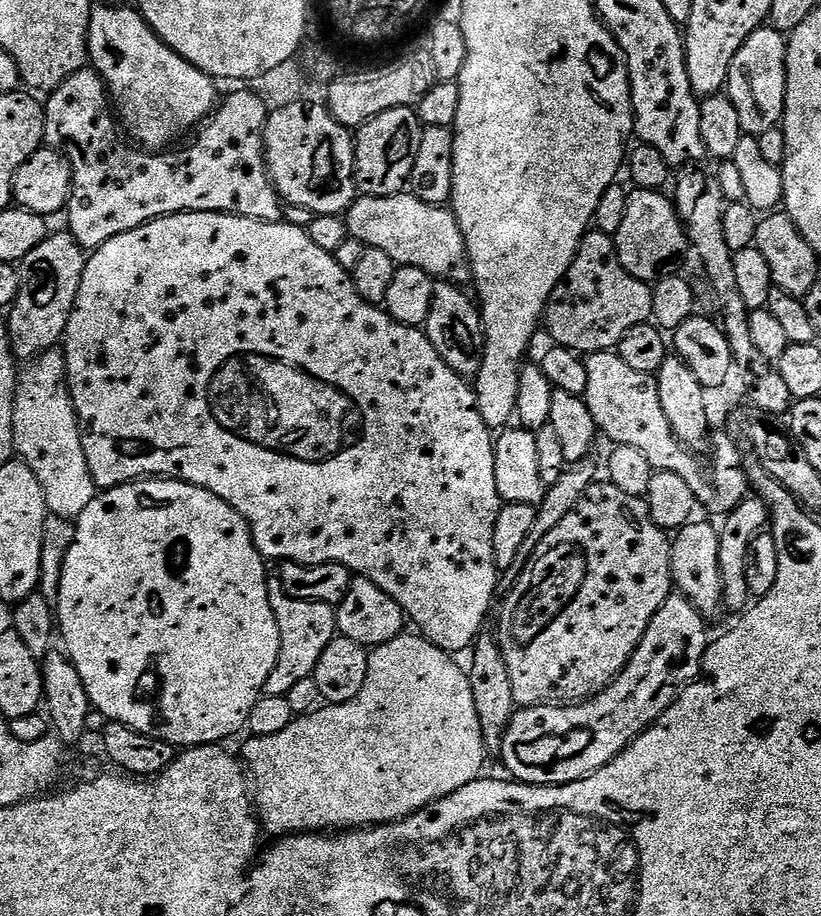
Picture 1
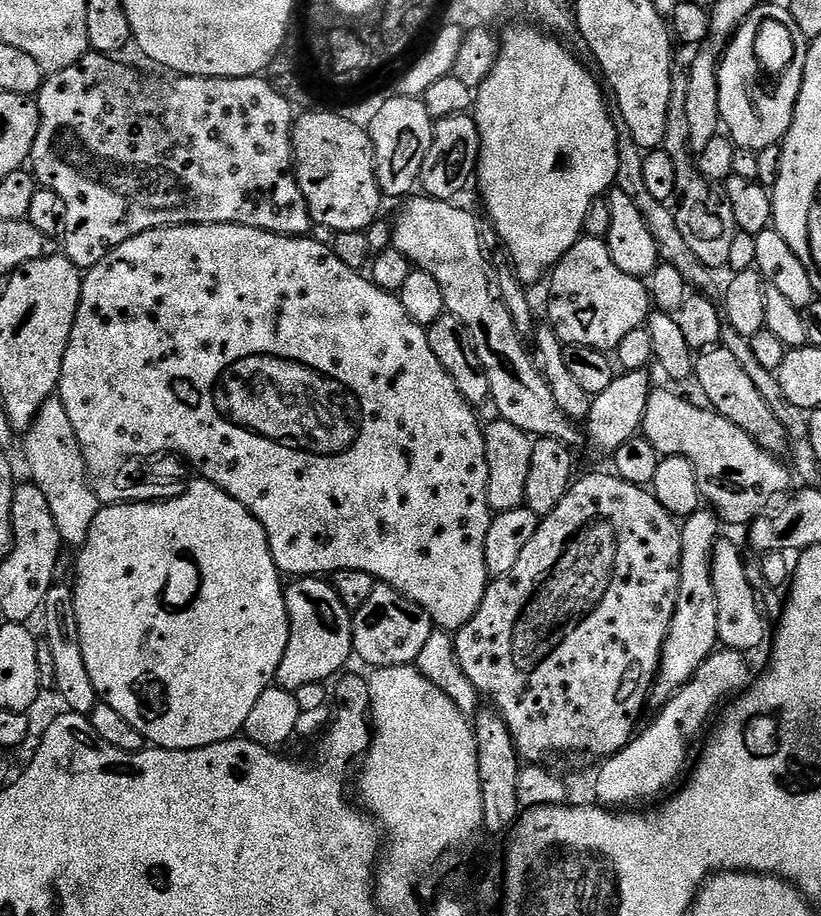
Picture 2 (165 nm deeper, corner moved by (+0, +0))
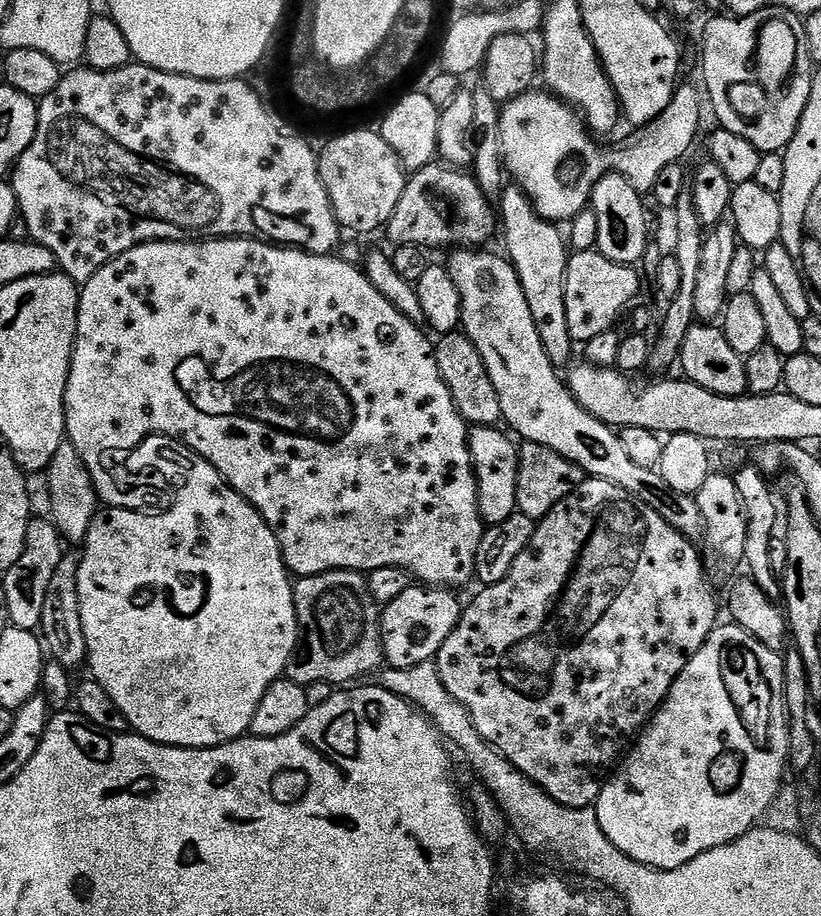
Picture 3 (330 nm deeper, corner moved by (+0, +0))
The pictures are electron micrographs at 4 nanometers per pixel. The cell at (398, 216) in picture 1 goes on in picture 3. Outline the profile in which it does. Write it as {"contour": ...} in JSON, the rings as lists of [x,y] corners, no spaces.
{"contour":[[[461,248],[453,251],[452,257],[446,260],[446,267],[450,278],[454,278],[454,286],[458,286],[458,294],[462,294],[462,318],[460,319],[462,331],[465,336],[472,339],[474,346],[478,346],[478,354],[482,354],[486,362],[490,382],[494,382],[494,390],[498,390],[503,423],[521,441],[538,446],[550,446],[550,450],[562,454],[562,458],[574,462],[574,466],[582,469],[585,477],[605,480],[626,490],[626,494],[650,506],[650,510],[654,510],[658,518],[665,520],[686,539],[693,542],[703,541],[704,523],[695,495],[687,496],[674,490],[674,486],[668,485],[666,478],[662,478],[657,469],[637,466],[626,455],[619,431],[613,425],[594,418],[594,414],[590,414],[573,398],[567,383],[556,373],[559,372],[557,365],[550,362],[546,354],[546,346],[542,346],[542,338],[538,338],[538,326],[534,326],[534,318],[530,315],[530,306],[526,302],[526,293],[522,290],[522,282],[518,282],[516,267],[503,255],[495,256],[492,252],[484,251],[488,250]]]}

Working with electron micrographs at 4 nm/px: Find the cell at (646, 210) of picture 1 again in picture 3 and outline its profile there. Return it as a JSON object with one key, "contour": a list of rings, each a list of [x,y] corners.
{"contour":[[[623,171],[607,172],[594,186],[590,206],[598,216],[598,242],[596,248],[610,262],[636,266],[641,263],[650,241],[648,212],[644,209],[645,197],[630,186]]]}

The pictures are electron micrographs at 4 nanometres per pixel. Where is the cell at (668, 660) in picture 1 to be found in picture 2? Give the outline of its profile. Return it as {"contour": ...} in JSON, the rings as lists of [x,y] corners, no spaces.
{"contour":[[[701,510],[687,517],[680,524],[680,585],[674,618],[670,622],[668,637],[660,655],[660,668],[652,684],[650,704],[653,709],[663,708],[664,703],[692,680],[697,670],[717,651],[718,598],[714,594],[712,577],[712,551],[721,539],[722,521],[715,511]]]}

